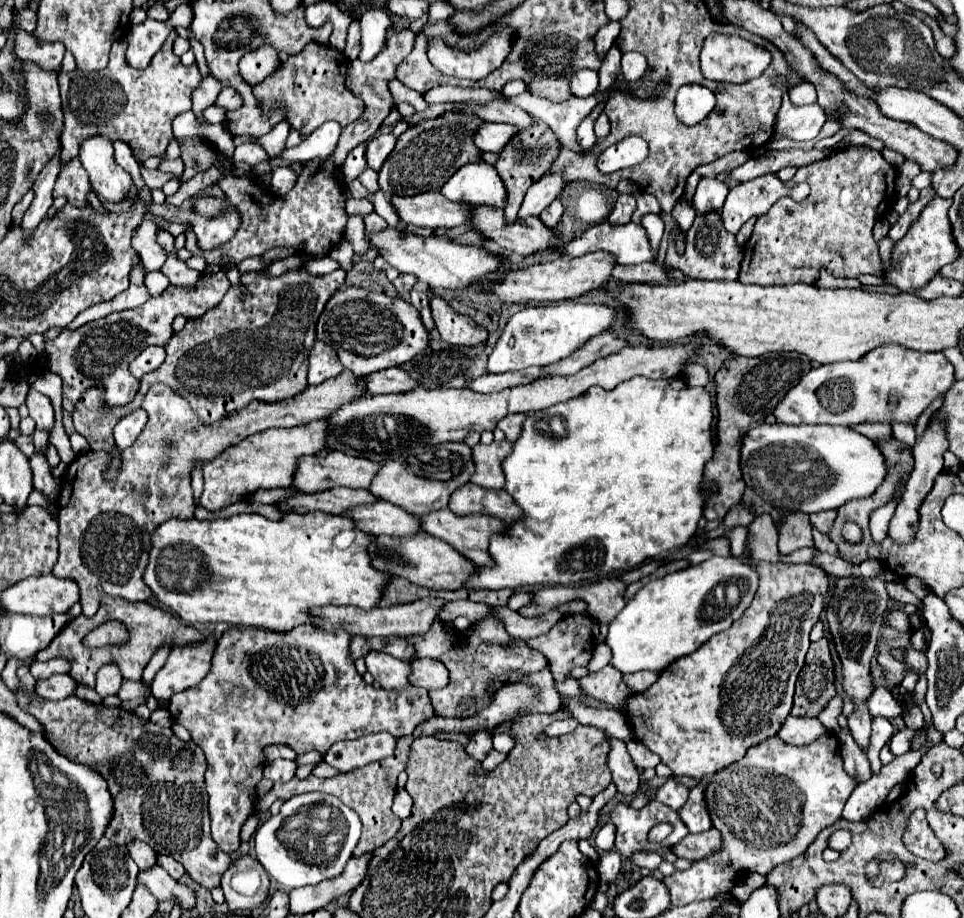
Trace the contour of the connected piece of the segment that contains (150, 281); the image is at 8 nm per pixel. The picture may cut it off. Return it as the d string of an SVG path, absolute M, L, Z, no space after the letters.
M155 270L155 272L147 272L145 286L147 286L151 296L157 296L157 294L161 294L161 290L165 290L169 286L169 280L167 280L167 276L163 272Z

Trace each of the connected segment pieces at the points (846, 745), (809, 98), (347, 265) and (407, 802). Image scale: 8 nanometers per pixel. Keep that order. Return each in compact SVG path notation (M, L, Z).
M841 728L841 732L839 732L839 744L841 744L841 758L845 762L845 770L853 778L857 778L859 782L869 780L871 778L869 760L861 752L861 746L857 746L857 742L851 738L849 728Z
M803 82L803 84L793 86L793 90L789 90L789 100L791 100L791 104L797 104L797 106L817 102L815 86L809 84L809 82Z
M342 240L340 243L335 245L329 253L329 256L338 261L346 272L349 272L353 268L352 257L354 255L352 245Z
M397 790L395 802L393 802L395 816L401 818L401 820L405 820L411 814L411 806L413 806L413 800L409 798L409 794L405 794L405 790Z

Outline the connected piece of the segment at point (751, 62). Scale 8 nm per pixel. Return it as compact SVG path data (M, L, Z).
M713 33L703 40L701 48L701 72L707 80L715 82L731 82L731 84L743 84L751 78L757 78L763 74L763 70L769 66L771 54L738 35Z

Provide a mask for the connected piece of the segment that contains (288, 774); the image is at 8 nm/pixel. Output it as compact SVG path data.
M273 760L265 766L265 778L273 780L273 782L287 782L295 776L295 762L291 760Z

